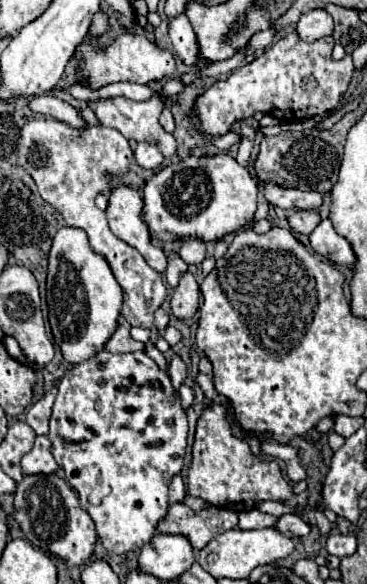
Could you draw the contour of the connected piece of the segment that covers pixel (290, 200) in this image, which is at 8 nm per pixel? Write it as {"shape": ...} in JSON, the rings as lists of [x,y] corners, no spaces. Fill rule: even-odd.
{"shape":[[[260,182],[260,192],[266,196],[266,200],[272,206],[280,208],[294,208],[294,210],[318,210],[324,202],[324,196],[320,192],[302,192],[296,188],[280,188],[276,184]]]}

